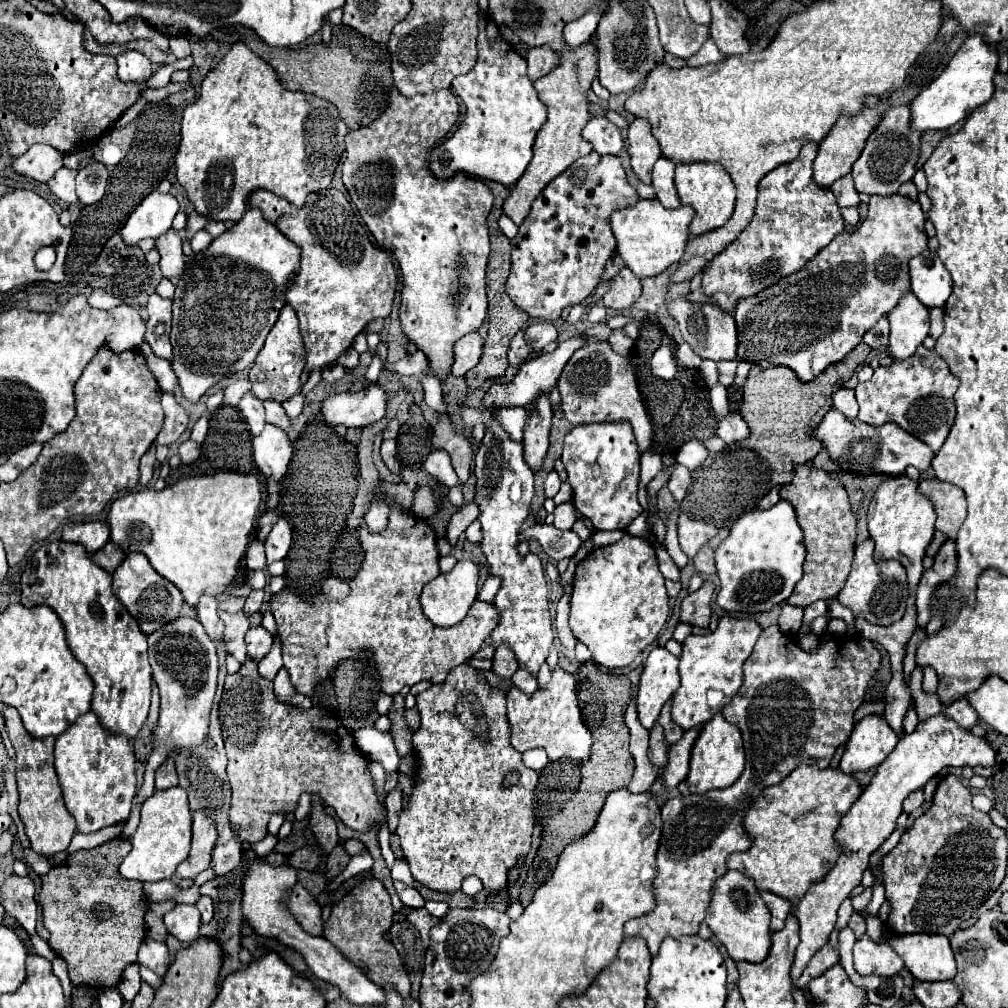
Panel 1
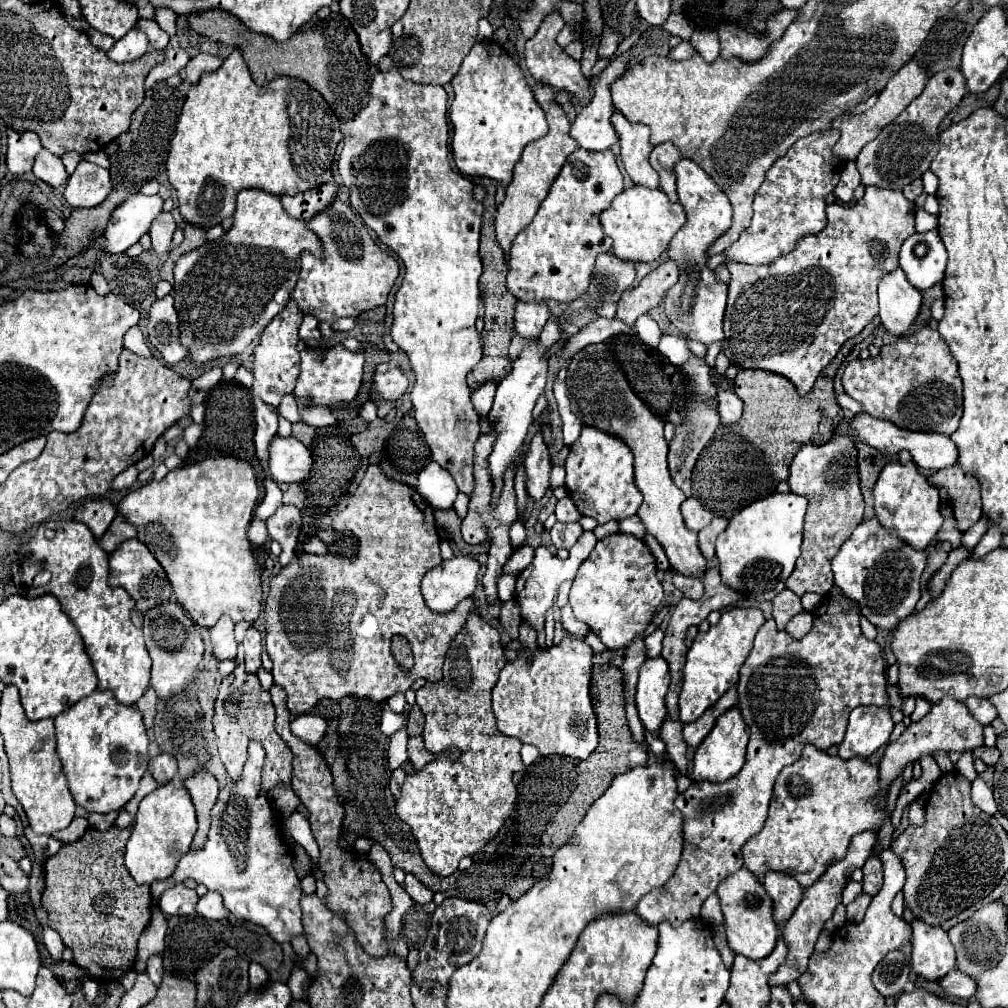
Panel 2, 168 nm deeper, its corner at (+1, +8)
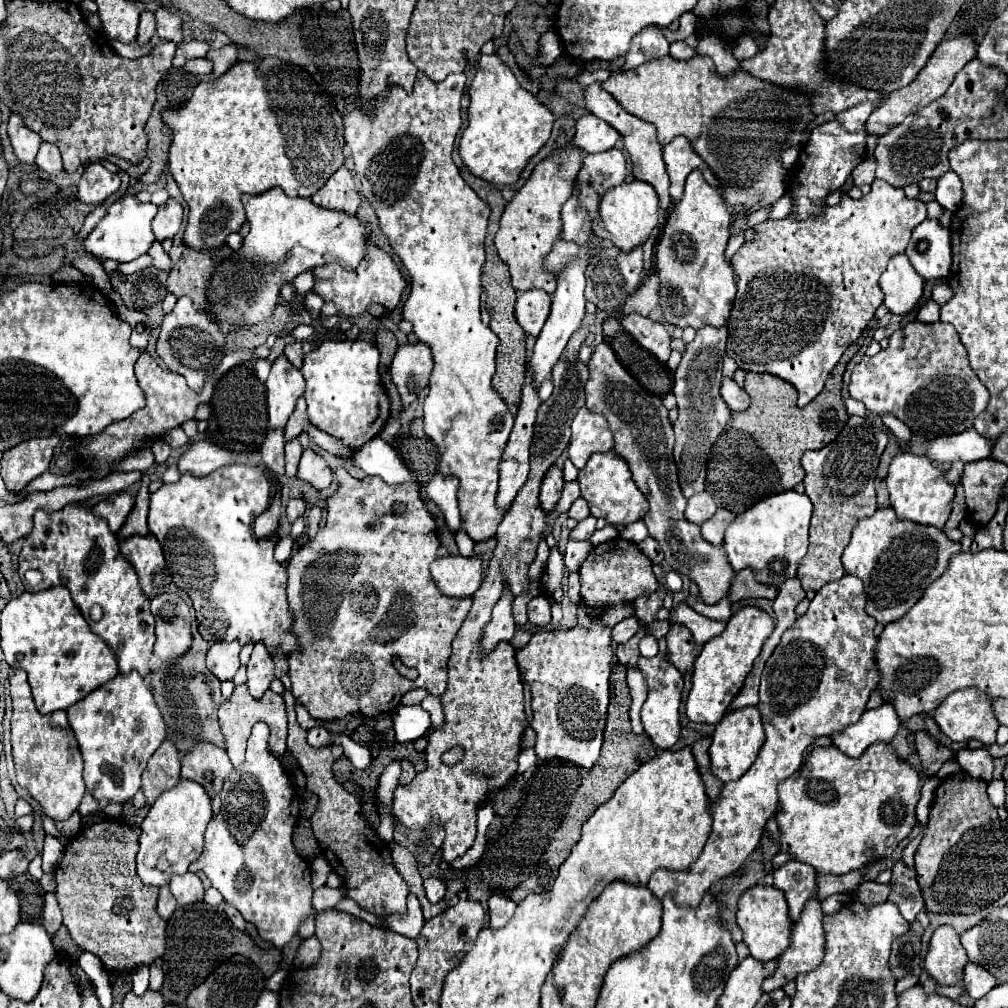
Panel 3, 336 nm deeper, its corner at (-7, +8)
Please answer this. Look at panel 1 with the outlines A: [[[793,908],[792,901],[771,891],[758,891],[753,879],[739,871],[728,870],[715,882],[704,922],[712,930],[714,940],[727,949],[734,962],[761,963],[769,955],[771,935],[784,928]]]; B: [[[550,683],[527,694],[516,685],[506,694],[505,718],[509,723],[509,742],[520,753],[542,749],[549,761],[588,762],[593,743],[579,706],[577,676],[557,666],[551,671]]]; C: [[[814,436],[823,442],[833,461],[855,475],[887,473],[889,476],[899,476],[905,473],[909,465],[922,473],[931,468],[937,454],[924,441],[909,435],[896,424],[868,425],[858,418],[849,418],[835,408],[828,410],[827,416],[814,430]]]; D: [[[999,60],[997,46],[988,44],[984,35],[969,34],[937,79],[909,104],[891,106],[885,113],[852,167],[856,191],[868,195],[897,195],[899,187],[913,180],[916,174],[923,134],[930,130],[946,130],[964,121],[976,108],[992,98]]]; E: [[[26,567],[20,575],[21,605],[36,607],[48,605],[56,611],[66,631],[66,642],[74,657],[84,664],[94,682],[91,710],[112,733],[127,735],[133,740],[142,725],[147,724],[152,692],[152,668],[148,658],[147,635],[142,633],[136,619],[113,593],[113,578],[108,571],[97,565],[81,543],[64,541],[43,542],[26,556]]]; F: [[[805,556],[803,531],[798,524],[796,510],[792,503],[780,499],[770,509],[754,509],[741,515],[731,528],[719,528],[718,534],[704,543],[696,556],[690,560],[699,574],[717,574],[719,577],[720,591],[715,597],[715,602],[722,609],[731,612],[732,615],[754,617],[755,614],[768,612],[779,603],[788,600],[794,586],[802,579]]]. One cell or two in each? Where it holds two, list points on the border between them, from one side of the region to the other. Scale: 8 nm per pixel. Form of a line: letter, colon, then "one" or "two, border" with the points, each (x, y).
A: two, border (761, 892), (760, 896), (770, 914), (769, 928), (773, 933)
B: one
C: one
D: two, border (909, 104), (911, 126), (923, 133)
E: one
F: two, border (729, 528), (728, 534), (714, 550), (714, 565), (717, 573)

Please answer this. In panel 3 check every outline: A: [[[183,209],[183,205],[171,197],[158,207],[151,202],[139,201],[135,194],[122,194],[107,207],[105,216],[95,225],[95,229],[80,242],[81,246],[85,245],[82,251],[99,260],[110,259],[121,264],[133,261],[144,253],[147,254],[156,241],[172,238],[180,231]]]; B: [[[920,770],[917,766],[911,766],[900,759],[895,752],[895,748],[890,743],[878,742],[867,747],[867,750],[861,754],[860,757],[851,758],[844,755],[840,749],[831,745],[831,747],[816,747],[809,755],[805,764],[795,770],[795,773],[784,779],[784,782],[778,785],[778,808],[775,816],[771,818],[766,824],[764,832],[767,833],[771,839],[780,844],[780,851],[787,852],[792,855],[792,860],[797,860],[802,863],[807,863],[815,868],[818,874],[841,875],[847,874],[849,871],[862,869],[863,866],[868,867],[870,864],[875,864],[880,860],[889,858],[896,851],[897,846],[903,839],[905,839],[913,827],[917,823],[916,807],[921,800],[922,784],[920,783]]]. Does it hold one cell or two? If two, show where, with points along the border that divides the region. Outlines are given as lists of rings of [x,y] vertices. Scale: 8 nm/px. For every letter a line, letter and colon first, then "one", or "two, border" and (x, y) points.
A: two, border (158, 207), (151, 222), (152, 232), (156, 240)
B: one

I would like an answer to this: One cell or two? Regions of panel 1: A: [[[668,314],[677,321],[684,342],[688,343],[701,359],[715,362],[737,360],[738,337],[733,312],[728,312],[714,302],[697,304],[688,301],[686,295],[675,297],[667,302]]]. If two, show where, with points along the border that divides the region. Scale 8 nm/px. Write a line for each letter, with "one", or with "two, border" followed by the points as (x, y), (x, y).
A: one

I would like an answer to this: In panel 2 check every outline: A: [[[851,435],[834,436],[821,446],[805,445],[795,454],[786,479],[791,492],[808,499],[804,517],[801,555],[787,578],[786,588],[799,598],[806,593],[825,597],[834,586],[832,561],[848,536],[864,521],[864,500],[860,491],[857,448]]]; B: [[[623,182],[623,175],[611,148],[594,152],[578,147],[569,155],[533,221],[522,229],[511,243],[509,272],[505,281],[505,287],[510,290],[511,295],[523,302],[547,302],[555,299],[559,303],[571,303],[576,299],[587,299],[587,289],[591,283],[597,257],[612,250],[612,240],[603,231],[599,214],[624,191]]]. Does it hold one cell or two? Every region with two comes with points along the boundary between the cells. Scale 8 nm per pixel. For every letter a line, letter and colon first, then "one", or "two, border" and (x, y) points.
A: one
B: one

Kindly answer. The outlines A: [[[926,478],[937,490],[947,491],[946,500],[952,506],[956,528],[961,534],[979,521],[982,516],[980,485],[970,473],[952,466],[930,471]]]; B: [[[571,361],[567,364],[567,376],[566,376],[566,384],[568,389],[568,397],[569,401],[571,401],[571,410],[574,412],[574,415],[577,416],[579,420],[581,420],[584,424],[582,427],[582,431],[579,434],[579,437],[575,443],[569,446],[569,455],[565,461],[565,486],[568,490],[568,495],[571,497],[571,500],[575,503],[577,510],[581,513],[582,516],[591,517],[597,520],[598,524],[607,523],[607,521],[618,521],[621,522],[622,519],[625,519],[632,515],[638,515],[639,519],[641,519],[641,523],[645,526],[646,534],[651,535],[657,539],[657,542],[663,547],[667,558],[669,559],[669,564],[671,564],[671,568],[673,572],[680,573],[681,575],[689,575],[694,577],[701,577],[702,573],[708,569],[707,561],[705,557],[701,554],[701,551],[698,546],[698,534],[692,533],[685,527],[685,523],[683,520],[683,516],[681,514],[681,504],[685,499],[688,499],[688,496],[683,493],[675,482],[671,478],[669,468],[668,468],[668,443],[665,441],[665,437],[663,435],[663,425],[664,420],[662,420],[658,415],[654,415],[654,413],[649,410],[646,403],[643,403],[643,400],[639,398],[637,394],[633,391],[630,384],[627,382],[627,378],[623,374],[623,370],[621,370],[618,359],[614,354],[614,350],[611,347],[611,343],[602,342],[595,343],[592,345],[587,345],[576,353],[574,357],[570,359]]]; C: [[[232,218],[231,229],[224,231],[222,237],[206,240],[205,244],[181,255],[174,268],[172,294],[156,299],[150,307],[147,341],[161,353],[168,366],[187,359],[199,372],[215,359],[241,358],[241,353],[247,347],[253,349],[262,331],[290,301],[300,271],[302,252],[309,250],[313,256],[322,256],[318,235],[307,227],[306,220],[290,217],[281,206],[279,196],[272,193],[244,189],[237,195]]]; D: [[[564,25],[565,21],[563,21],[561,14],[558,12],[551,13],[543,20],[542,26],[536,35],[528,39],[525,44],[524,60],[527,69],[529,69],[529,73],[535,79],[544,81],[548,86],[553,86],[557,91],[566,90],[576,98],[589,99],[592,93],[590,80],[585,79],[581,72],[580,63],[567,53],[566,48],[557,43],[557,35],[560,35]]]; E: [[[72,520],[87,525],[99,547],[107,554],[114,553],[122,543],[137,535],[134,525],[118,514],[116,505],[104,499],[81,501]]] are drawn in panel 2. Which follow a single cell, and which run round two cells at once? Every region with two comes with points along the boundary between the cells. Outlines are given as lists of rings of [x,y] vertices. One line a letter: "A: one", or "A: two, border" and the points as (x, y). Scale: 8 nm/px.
A: one
B: two, border (584, 425), (612, 433), (631, 451), (633, 481), (641, 495), (636, 514)
C: two, border (172, 294), (173, 305), (178, 318), (179, 341), (187, 350), (186, 358)
D: one
E: two, border (118, 514), (108, 527), (97, 540)

